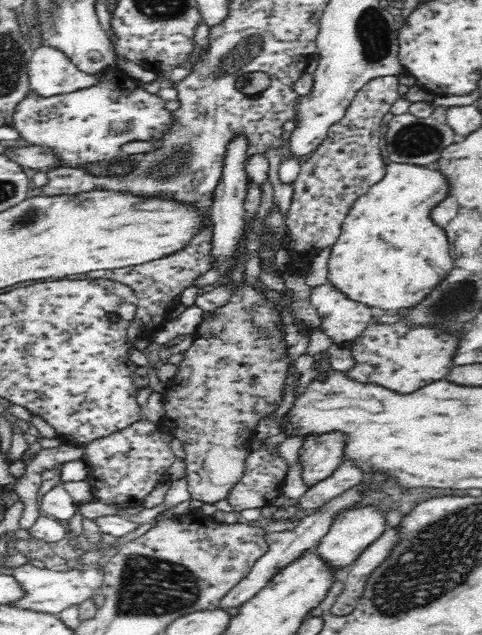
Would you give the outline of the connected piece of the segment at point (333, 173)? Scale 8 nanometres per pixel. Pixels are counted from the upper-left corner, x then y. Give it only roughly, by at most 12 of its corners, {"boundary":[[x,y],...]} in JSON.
{"boundary":[[397,76],[367,82],[302,161],[283,273],[306,274],[385,178]]}

